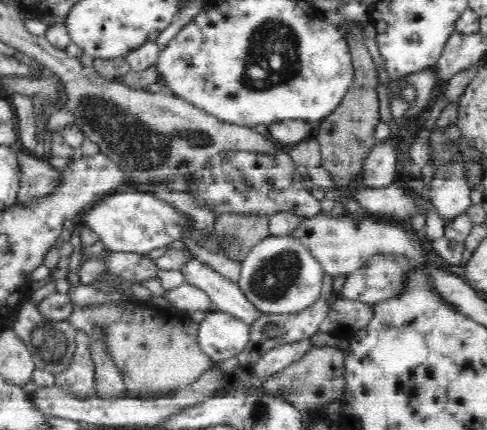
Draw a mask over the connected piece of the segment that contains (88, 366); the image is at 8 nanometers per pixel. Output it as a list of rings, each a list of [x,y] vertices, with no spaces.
[[[78,330],[75,341],[77,349],[74,363],[68,369],[68,373],[57,377],[57,381],[64,391],[87,399],[96,388],[96,369],[90,352],[91,337],[86,332]]]

